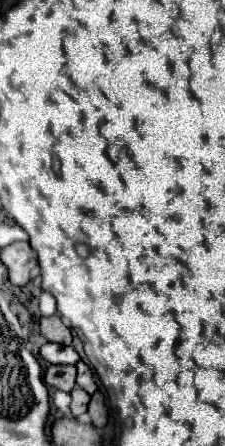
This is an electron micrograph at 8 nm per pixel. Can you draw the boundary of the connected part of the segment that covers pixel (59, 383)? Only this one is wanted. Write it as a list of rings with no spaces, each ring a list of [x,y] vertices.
[[[49,366],[45,372],[45,384],[51,388],[59,388],[63,392],[71,392],[75,388],[75,366]]]

